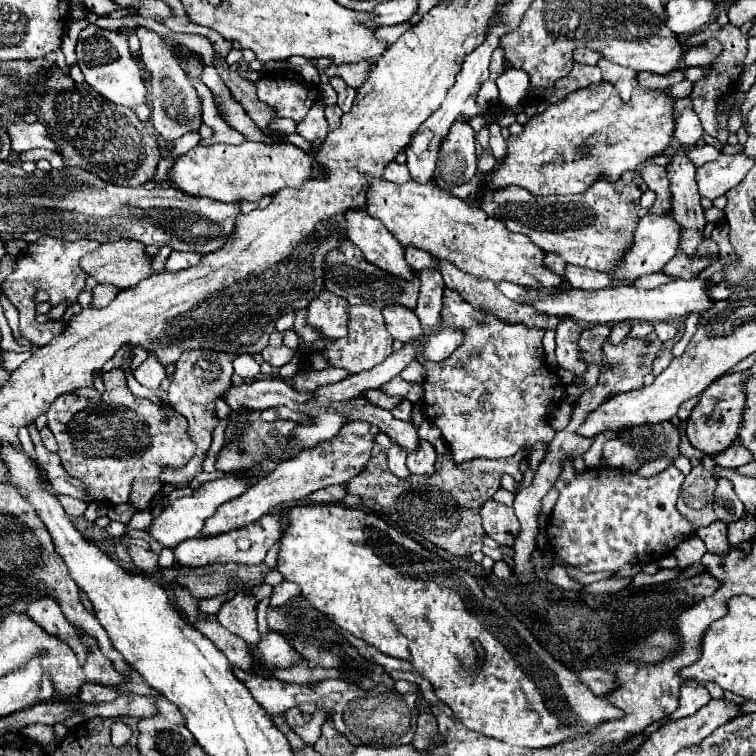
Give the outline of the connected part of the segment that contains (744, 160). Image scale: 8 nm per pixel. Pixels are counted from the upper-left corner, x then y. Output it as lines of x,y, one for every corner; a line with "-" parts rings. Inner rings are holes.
722,153
716,161
698,167
696,183
698,183
700,197
706,197
710,201
722,197
744,179
750,167
752,167
752,159
748,159
744,153
740,155

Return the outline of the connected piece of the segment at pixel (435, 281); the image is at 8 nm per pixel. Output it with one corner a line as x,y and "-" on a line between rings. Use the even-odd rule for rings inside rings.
428,267
422,269
418,273
420,277
420,299
418,299
418,307
416,307
416,315
422,323
424,329
434,327
440,323
440,311
442,311
442,293
444,293
444,281
442,275
436,267

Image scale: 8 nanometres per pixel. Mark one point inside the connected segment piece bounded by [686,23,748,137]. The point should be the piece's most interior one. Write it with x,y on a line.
721,77

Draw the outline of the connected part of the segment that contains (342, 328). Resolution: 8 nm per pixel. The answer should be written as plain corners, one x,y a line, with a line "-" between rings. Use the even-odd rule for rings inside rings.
322,291
308,307
308,323
330,337
344,337
348,327
348,313
346,301
338,299
338,295
330,291

